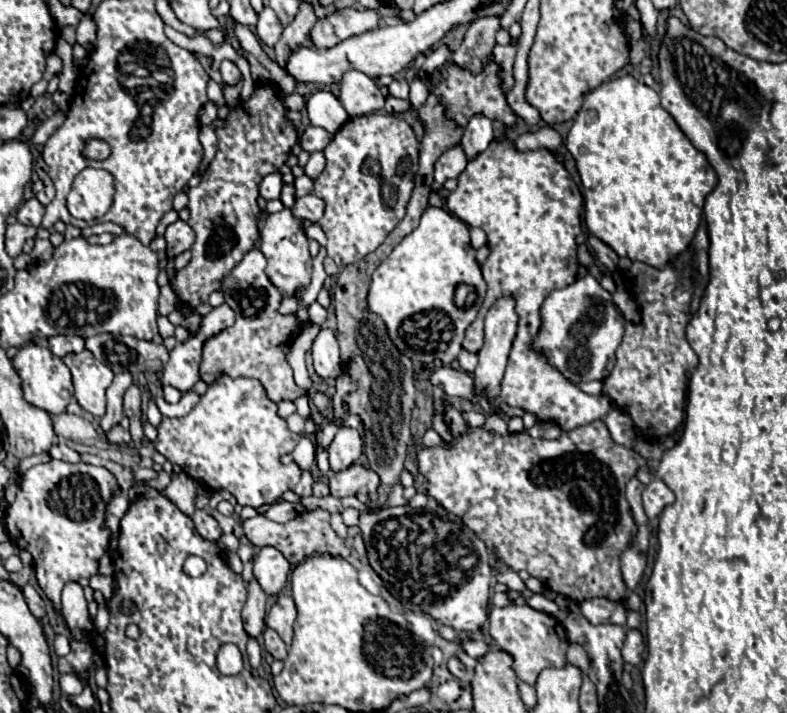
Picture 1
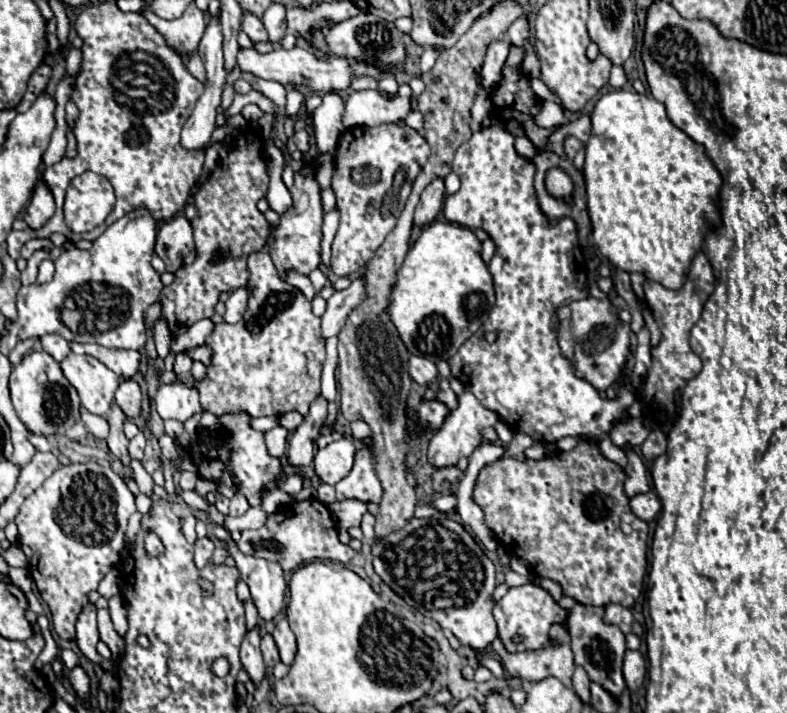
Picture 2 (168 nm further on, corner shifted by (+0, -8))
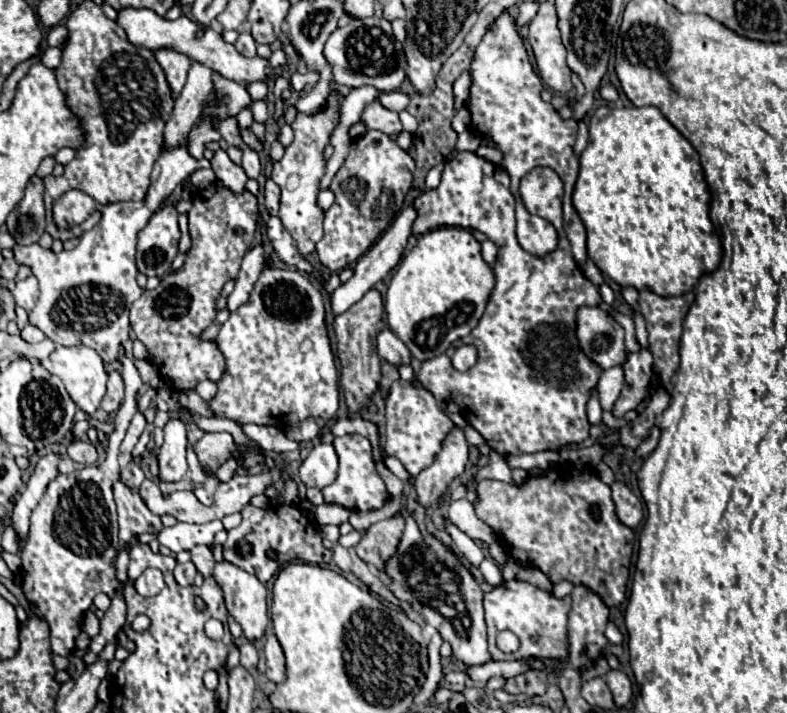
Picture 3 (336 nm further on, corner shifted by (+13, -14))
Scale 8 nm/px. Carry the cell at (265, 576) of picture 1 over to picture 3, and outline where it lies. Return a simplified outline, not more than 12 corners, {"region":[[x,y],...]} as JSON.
{"region":[[227,562],[213,576],[227,612],[251,642],[269,624],[267,588]]}

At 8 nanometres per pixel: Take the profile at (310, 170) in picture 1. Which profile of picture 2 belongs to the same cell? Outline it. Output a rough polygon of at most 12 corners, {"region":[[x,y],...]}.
{"region":[[324,94],[312,112],[316,144],[332,152],[340,134],[344,100]]}

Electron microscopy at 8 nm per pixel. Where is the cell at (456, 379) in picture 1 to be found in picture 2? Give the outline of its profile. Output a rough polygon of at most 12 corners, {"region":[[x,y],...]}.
{"region":[[414,356],[408,372],[422,386],[436,384],[436,364]]}

